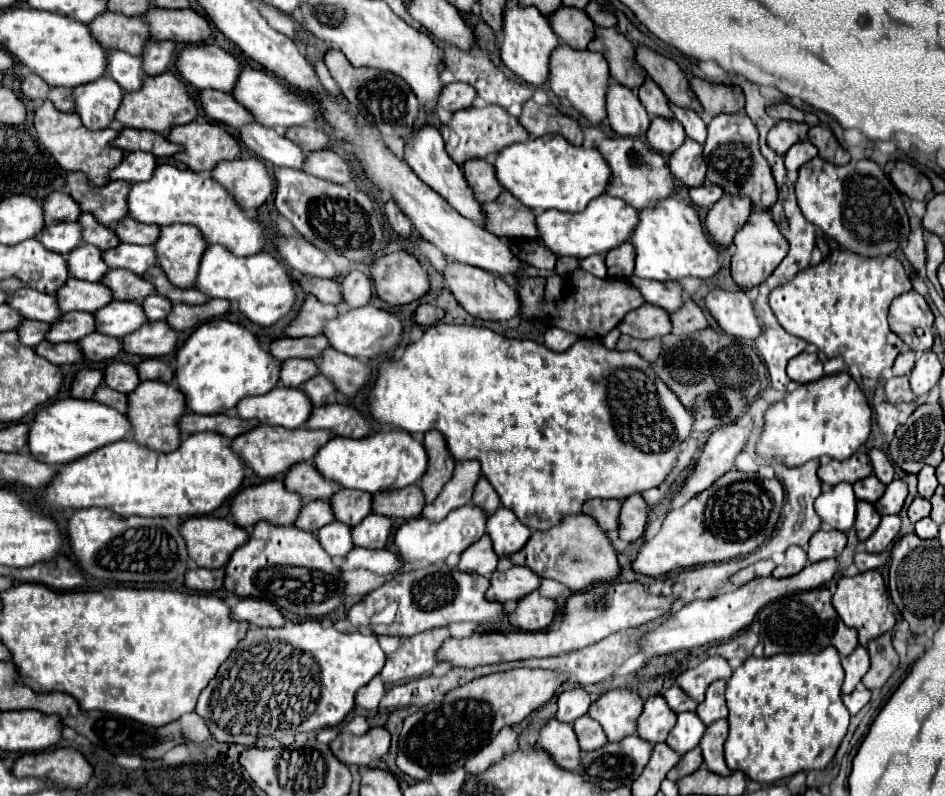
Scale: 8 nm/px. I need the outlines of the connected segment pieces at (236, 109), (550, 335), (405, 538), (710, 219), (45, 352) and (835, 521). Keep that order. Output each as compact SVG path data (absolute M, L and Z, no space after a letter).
M204 88L204 90L198 90L198 98L200 98L200 108L204 110L204 114L210 120L220 122L230 130L238 128L240 124L254 122L250 112L246 112L246 108L240 108L240 104L234 104L232 96L226 92Z
M548 328L544 334L544 346L554 350L554 352L564 352L568 350L578 338L574 338L570 332L564 332L560 328Z
M470 504L452 510L452 514L448 514L438 524L432 524L424 518L412 518L404 522L394 534L394 546L398 546L398 556L402 562L400 570L420 560L428 564L436 564L436 562L444 562L452 552L462 554L470 544L474 544L484 534L484 528L486 528L486 516L482 512L476 512L476 508L472 508Z
M724 196L718 200L706 216L706 230L710 238L720 246L730 246L734 234L744 226L752 210L752 204L746 196Z
M44 340L42 344L36 346L36 354L52 364L72 364L82 360L78 344L52 344Z
M836 484L828 492L822 492L814 502L816 514L830 528L846 532L854 524L856 516L856 496L850 484Z

